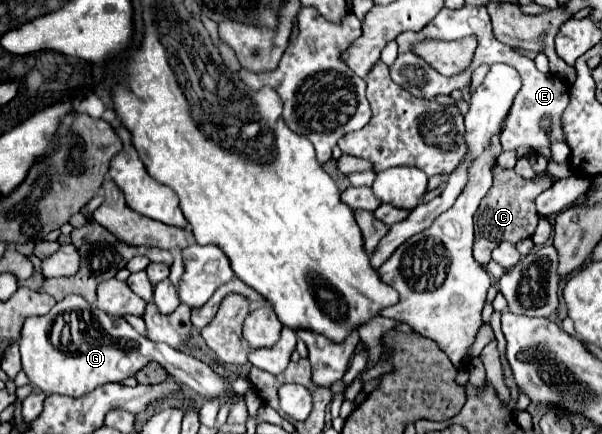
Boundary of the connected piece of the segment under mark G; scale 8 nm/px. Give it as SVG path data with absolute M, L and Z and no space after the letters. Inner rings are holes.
M78 295L64 297L52 307L50 313L42 317L28 317L24 321L18 343L22 353L22 369L26 371L30 383L42 389L46 395L58 393L68 397L80 397L86 395L88 391L94 391L100 385L120 383L128 377L134 377L136 371L140 371L150 361L158 361L176 381L184 383L186 387L194 389L206 399L224 397L232 383L232 377L220 377L206 363L186 353L180 353L178 349L172 349L164 343L154 343L144 335L136 333L126 319L98 311L88 303L82 305L82 299ZM80 319L84 321L82 331L80 331ZM58 321L62 321L62 327L60 333L54 333Z

